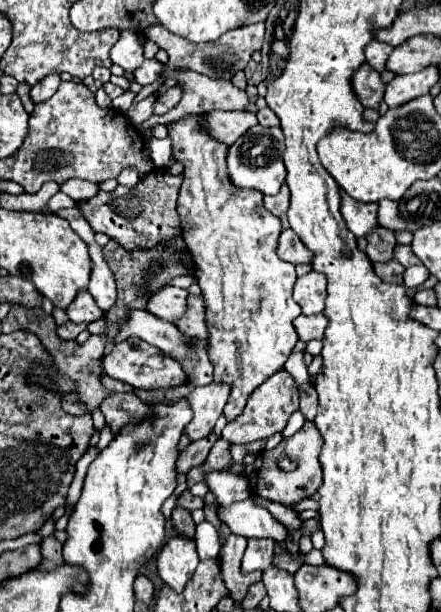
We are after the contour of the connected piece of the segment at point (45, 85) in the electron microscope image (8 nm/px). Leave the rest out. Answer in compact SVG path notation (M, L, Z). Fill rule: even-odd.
M46 76L44 80L40 80L38 84L34 84L32 86L32 90L30 90L30 98L32 98L32 102L44 102L44 100L48 100L50 96L54 96L54 92L58 90L58 86L60 86L60 76Z

